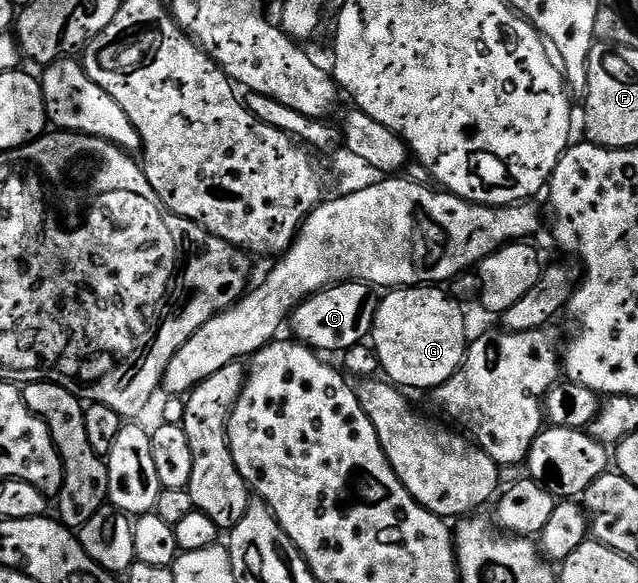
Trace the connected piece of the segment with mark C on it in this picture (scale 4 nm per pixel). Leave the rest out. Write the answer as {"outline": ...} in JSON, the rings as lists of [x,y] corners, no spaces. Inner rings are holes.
{"outline":[[[358,282],[333,284],[330,288],[322,288],[295,309],[289,320],[290,327],[295,327],[294,335],[302,343],[320,353],[342,354],[370,337],[371,329],[375,327],[377,307],[377,296],[374,294],[376,295],[368,285]]]}

